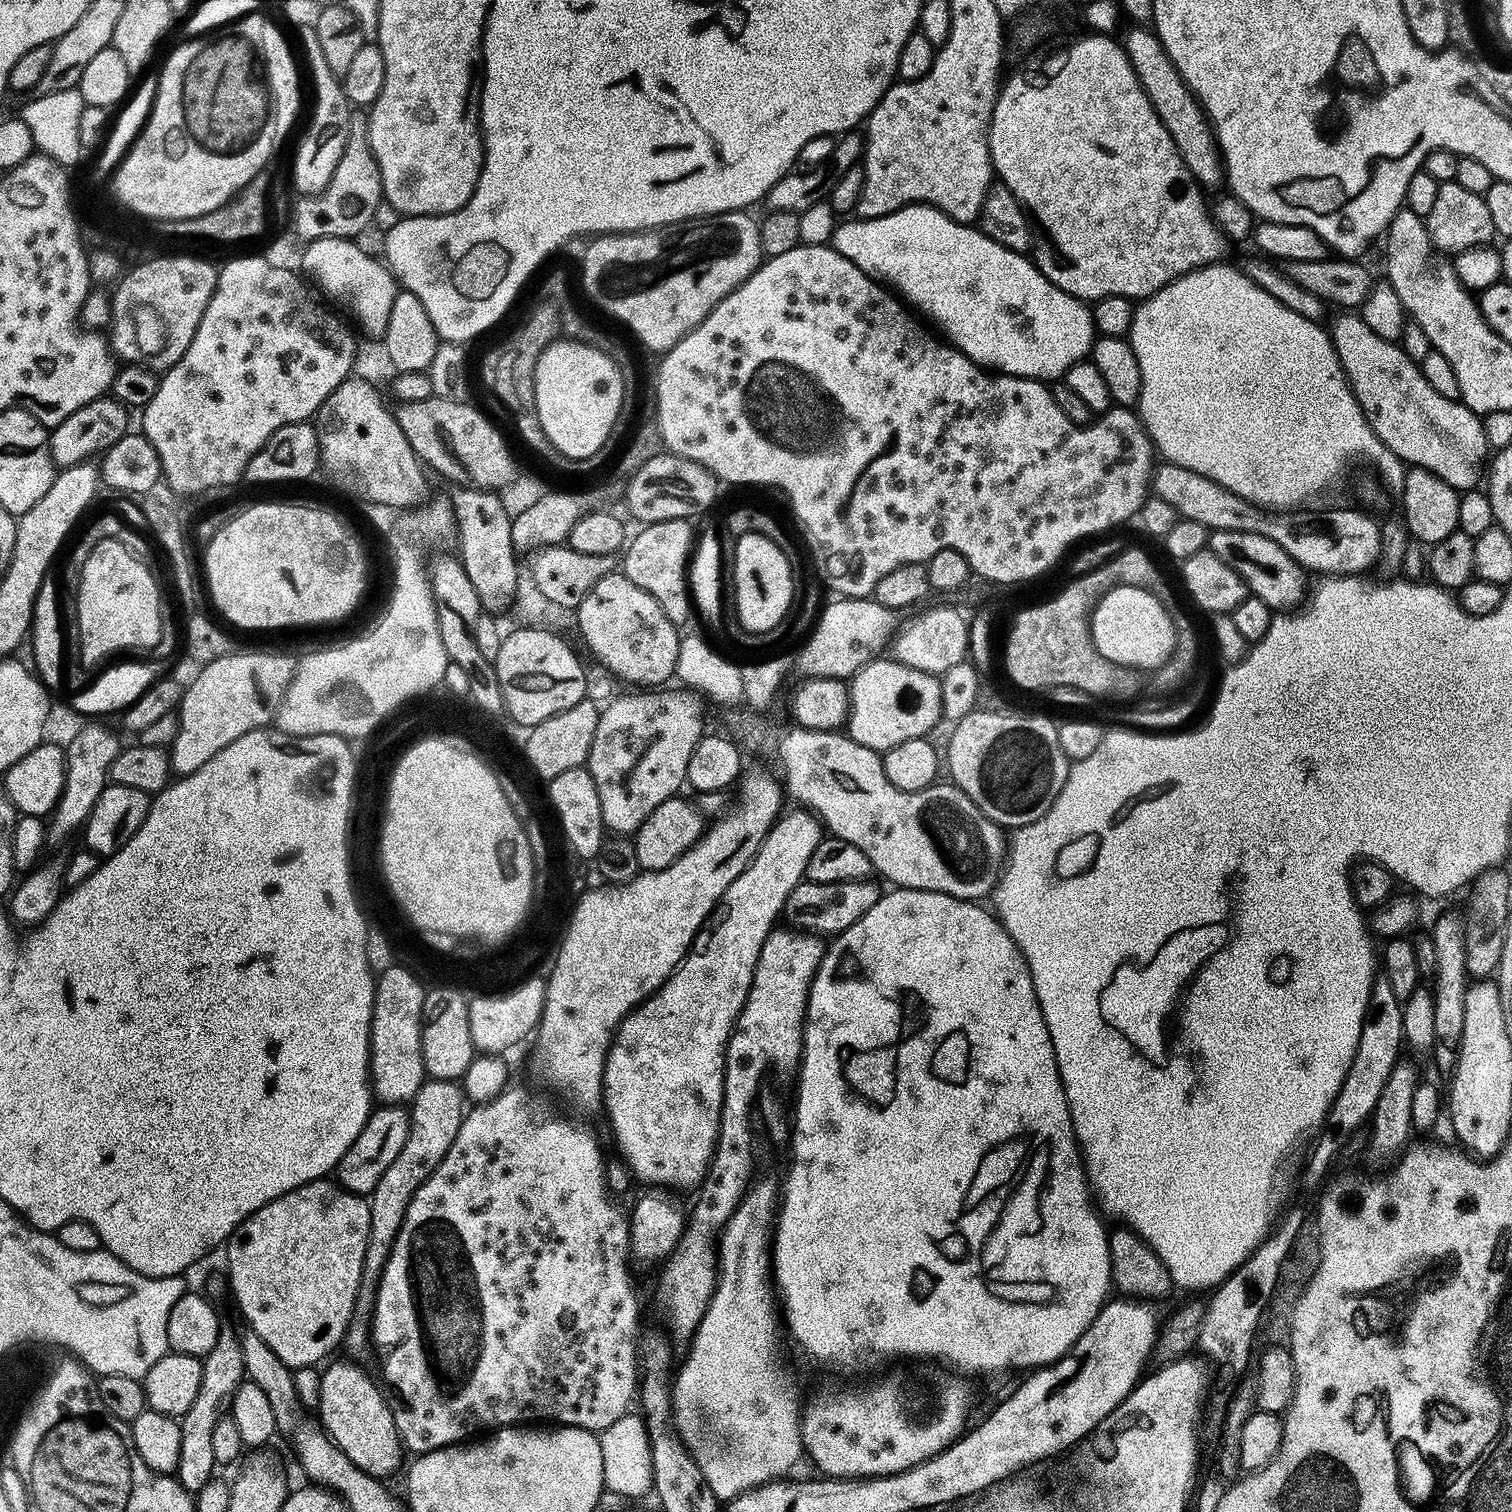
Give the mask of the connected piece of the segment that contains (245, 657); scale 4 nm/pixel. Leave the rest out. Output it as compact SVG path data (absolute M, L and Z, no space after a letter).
M235 650L228 656L201 667L199 674L190 680L183 689L183 700L178 705L180 725L170 745L170 763L177 777L194 774L214 754L226 750L230 742L242 738L242 734L250 734L255 728L269 727L277 719L280 704L284 700L286 690L296 673L297 661L291 660L284 652L241 652Z

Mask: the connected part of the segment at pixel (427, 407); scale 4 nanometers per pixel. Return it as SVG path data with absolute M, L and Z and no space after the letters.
M432 395L431 398L423 399L420 402L402 402L398 407L394 412L396 421L402 427L402 432L410 442L416 456L426 463L431 471L434 469L440 475L448 478L450 483L479 490L499 490L517 476L518 469L514 466L514 460L501 434L478 409L470 405L469 401Z

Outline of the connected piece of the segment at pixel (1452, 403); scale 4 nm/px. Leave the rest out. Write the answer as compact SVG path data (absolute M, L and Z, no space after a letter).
M1340 315L1344 316L1338 317L1332 328L1330 327L1332 345L1374 434L1378 434L1381 442L1405 465L1430 470L1454 489L1475 489L1480 463L1483 462L1484 455L1486 460L1490 452L1483 419L1460 400L1442 398L1442 394L1438 394L1438 390L1434 390L1434 386L1426 382L1426 378L1420 373L1420 365L1406 358L1399 343L1378 338L1378 334L1374 334L1374 330L1370 330L1370 326L1366 326L1366 322L1360 319L1359 315Z

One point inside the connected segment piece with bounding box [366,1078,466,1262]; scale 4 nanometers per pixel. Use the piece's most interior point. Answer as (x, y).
(437, 1110)

